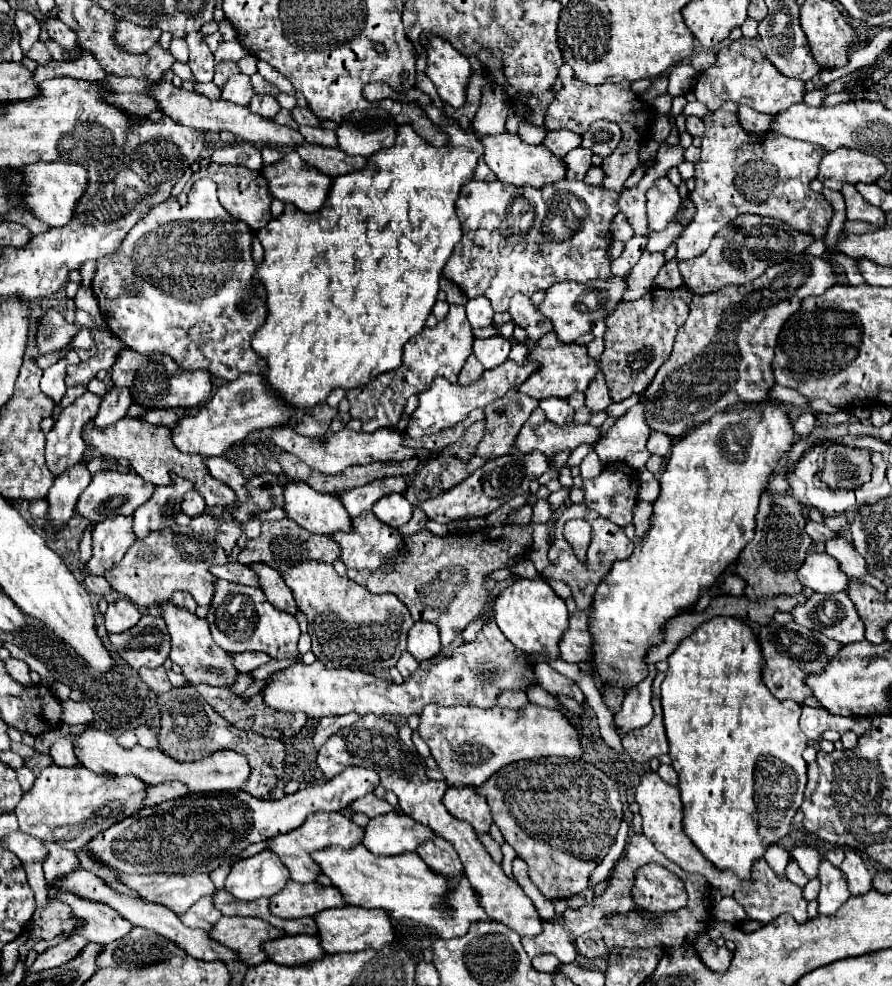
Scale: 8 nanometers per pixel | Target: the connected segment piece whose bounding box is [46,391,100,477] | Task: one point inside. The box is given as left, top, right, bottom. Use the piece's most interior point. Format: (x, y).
(64, 447)

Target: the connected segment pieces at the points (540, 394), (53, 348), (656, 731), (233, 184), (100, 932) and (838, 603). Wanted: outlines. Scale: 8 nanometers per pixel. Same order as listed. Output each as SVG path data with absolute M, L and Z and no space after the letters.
M554 331L546 333L530 351L532 361L538 361L542 365L542 369L538 369L536 373L532 373L518 389L522 389L522 393L540 399L548 399L548 397L558 397L558 399L566 399L568 395L572 395L574 391L586 391L590 381L596 377L596 373L600 373L600 365L598 359L588 355L588 347L586 345L578 345L578 343L562 343L558 341L558 337L554 337Z
M48 307L38 325L38 333L36 333L38 353L46 355L46 353L58 353L58 351L68 349L74 335L80 329L82 327L78 323L68 323L58 309Z
M656 673L652 685L652 707L654 707L652 721L642 729L632 729L630 733L622 735L622 745L626 753L632 757L632 761L636 763L648 763L650 759L668 753L668 737L664 731L662 705L660 705L662 681L664 681L664 673Z
M210 163L206 169L198 171L198 177L210 177L218 185L218 199L222 207L238 221L248 223L250 229L262 229L272 219L270 215L270 203L274 197L270 197L270 191L266 189L266 179L260 171L252 171L240 165L218 165Z
M50 889L48 895L50 899L70 905L72 915L84 923L76 929L76 933L92 943L108 945L122 939L132 929L130 921L126 921L118 911L110 909L110 905L102 905L100 901L82 901L72 893L62 893L62 889Z
M846 591L832 595L814 593L804 605L798 605L792 611L792 617L798 625L818 629L828 639L840 643L854 643L864 639L862 617L858 617L858 611L854 609L854 603Z

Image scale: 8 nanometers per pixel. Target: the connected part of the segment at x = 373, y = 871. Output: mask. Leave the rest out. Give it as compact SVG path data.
M356 845L354 849L328 847L322 851L314 851L312 859L342 891L348 905L360 905L366 909L386 909L394 921L394 929L400 943L418 949L430 949L434 939L462 937L472 921L488 919L484 909L478 905L476 893L466 877L448 895L450 911L442 913L434 909L434 903L438 903L446 893L446 881L442 879L442 875L436 875L430 867L426 867L426 863L416 853L404 853L398 857L378 857L372 855L364 845Z

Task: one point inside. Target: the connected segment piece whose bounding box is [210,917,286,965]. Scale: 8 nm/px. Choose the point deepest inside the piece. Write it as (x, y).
(247, 935)

